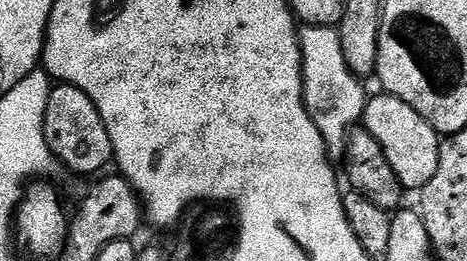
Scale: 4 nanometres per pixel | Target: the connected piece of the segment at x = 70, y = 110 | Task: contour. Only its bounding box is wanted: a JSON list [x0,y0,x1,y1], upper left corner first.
[43,84,115,175]

